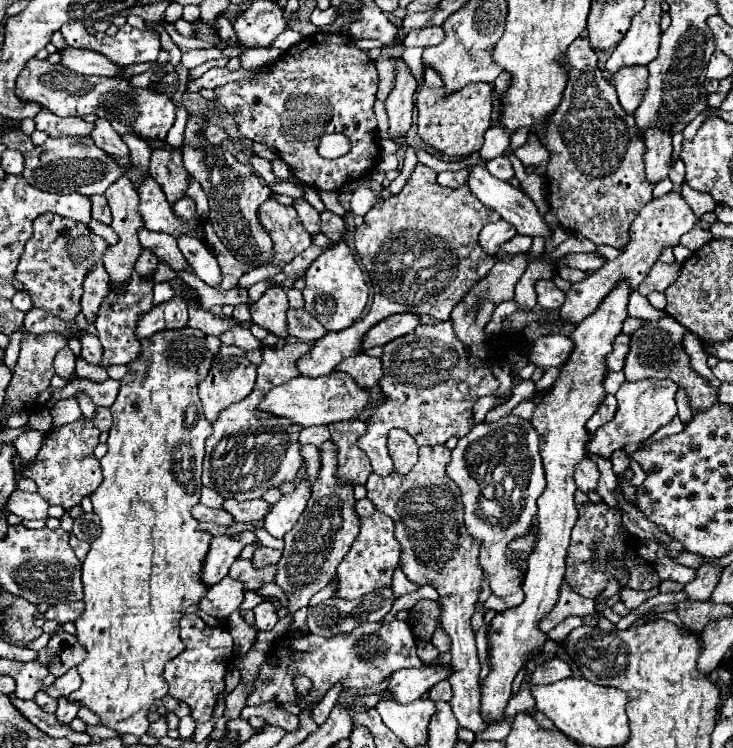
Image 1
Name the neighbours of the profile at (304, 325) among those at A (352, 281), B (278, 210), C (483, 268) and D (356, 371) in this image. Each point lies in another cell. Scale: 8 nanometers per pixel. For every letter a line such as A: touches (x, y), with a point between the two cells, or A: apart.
A: touches (315, 319)
B: apart
C: touches (319, 338)
D: apart

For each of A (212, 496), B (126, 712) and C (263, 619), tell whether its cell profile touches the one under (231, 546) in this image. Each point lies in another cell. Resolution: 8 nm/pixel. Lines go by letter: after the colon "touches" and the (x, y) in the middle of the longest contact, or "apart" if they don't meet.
A: apart
B: touches (203, 564)
C: apart

